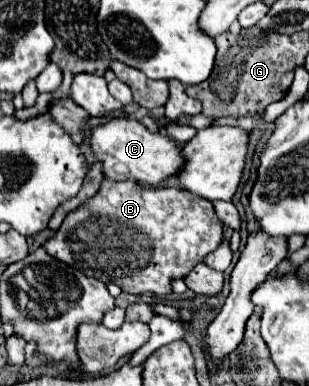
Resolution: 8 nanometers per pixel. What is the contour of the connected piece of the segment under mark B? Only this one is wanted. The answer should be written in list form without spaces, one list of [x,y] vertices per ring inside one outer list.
[[[103,180],[99,192],[89,198],[83,206],[67,214],[61,228],[43,248],[57,260],[79,268],[79,272],[101,282],[115,282],[123,292],[143,294],[151,292],[155,296],[171,294],[171,282],[185,278],[203,258],[217,250],[223,238],[223,222],[217,218],[215,208],[209,200],[195,196],[179,188],[155,188],[143,186],[135,180]]]

